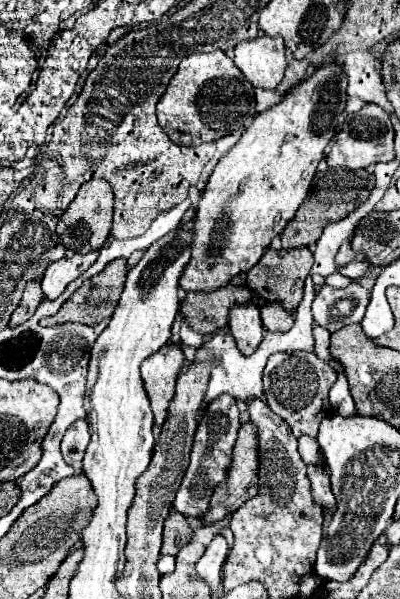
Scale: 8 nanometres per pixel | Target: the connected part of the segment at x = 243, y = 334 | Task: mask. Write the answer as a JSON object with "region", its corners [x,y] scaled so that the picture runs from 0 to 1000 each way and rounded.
{"region":[[[635,504],[580,511],[570,544],[575,544],[575,554],[605,591],[630,591],[645,581],[645,574],[655,571],[660,554],[665,554],[655,544],[650,514]]]}

